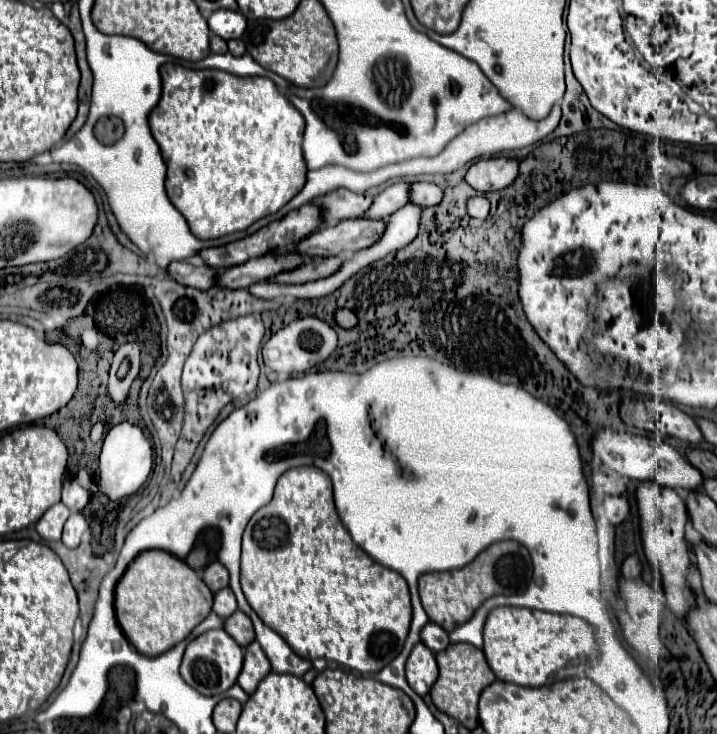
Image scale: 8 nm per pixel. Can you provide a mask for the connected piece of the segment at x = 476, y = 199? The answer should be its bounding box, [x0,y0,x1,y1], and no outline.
[466,194,490,218]

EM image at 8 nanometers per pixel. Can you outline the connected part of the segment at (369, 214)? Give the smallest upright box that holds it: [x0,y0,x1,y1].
[366,182,408,220]

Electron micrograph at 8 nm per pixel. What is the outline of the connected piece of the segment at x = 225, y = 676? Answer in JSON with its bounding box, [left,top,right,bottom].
[180,630,242,696]

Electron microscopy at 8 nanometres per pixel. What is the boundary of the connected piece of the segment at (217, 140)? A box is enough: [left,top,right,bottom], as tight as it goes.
[150,64,306,240]

